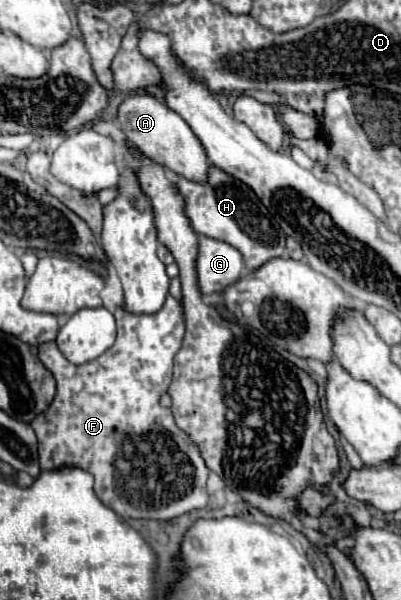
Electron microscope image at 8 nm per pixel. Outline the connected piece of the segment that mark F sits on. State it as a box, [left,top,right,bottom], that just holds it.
[31,296,209,520]

